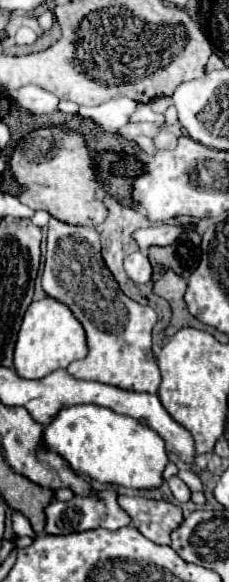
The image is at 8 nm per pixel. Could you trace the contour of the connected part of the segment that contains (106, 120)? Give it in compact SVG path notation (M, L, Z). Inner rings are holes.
M121 96L121 98L113 98L109 102L103 102L99 106L93 106L93 108L83 106L83 108L79 108L79 116L93 120L105 132L115 132L129 122L129 118L137 110L137 106L139 106L139 102Z

